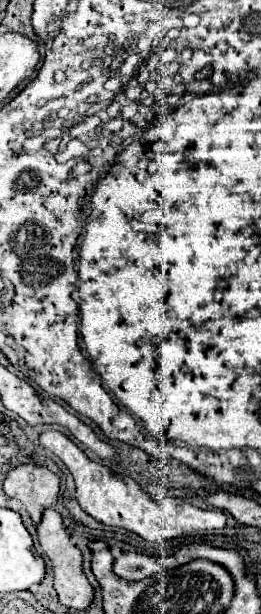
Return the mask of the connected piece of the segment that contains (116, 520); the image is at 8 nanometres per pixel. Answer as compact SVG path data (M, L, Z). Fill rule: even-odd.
M58 430L42 432L40 444L54 452L74 476L76 500L82 506L82 510L106 526L130 530L148 542L166 542L178 536L194 536L226 526L226 514L222 510L202 510L176 498L152 500L150 494L142 492L132 478L118 476L108 466L90 460L68 436L64 436Z

